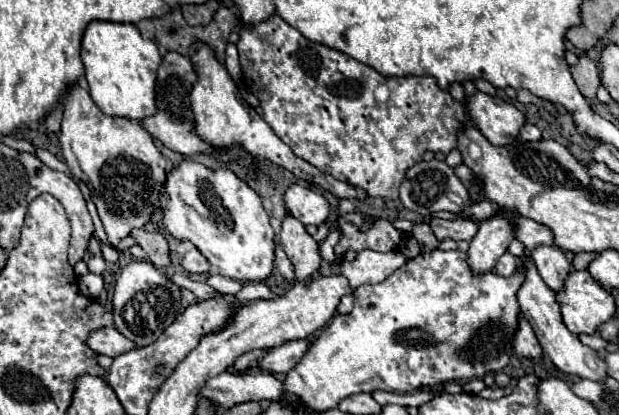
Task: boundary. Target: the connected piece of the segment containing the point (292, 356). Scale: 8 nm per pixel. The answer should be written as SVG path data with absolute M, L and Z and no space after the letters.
M309 339L287 341L271 349L271 353L261 361L259 367L267 371L275 371L275 373L289 373L301 361L301 357L309 351L309 347L311 347Z

